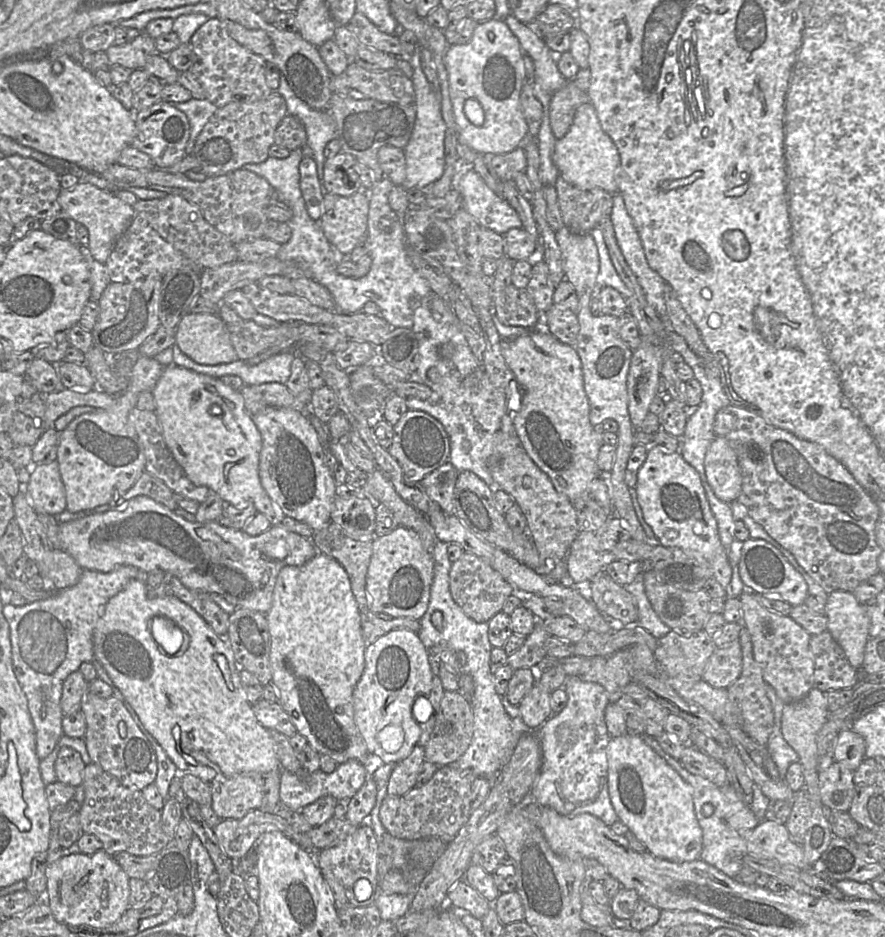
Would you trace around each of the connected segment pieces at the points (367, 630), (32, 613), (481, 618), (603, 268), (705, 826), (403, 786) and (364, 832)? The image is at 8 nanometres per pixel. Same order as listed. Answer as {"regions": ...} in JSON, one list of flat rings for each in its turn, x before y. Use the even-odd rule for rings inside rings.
{"regions":[[[371,611,360,613,361,629,366,647,392,630,407,629,417,633,420,623,410,618,382,620]],[[122,565,111,572,83,570,79,581,66,589,58,590,51,597,14,606,5,603,2,613,10,628,12,663,15,676,27,698,28,710,35,729,36,754,40,759,39,769,45,785,57,781,54,764,60,748,69,747,76,750,85,765,92,763,83,738,73,738,63,734,63,712,60,705,64,680,79,669,83,662,94,660,93,631,99,618,105,611,107,602,121,592,127,584,136,579,139,569,135,566]],[[464,552,452,563,449,573,449,587,453,600,463,612,477,623,489,622,502,611,506,599,514,593,514,588,478,556]],[[596,227,589,233,596,243,599,254,599,273,596,278,595,292,598,293,602,287,610,286,619,291,625,299,630,298,631,291,613,266,602,231]],[[646,734,642,735,642,738,692,787,695,816,702,830,702,851,699,859,717,868,725,875,735,878,742,868,742,857,747,854,746,841,738,834,738,831,752,830,760,823,760,820,757,819,751,808,741,800,731,785,717,786,701,776,691,774,678,760,667,754,655,738],[706,803,712,804,715,808,710,817,704,817,702,814,702,806]],[[417,744,405,759,395,764,388,781,387,795,401,796,415,787,424,761,424,747]],[[368,823,358,826,354,833,339,844,317,851,315,862,326,878,334,878,344,889,348,903,353,907,366,907,374,903,378,888,379,876,377,872,379,843,372,827],[360,879,367,880,372,886,372,895,364,901,358,901,354,895,354,886]]]}

